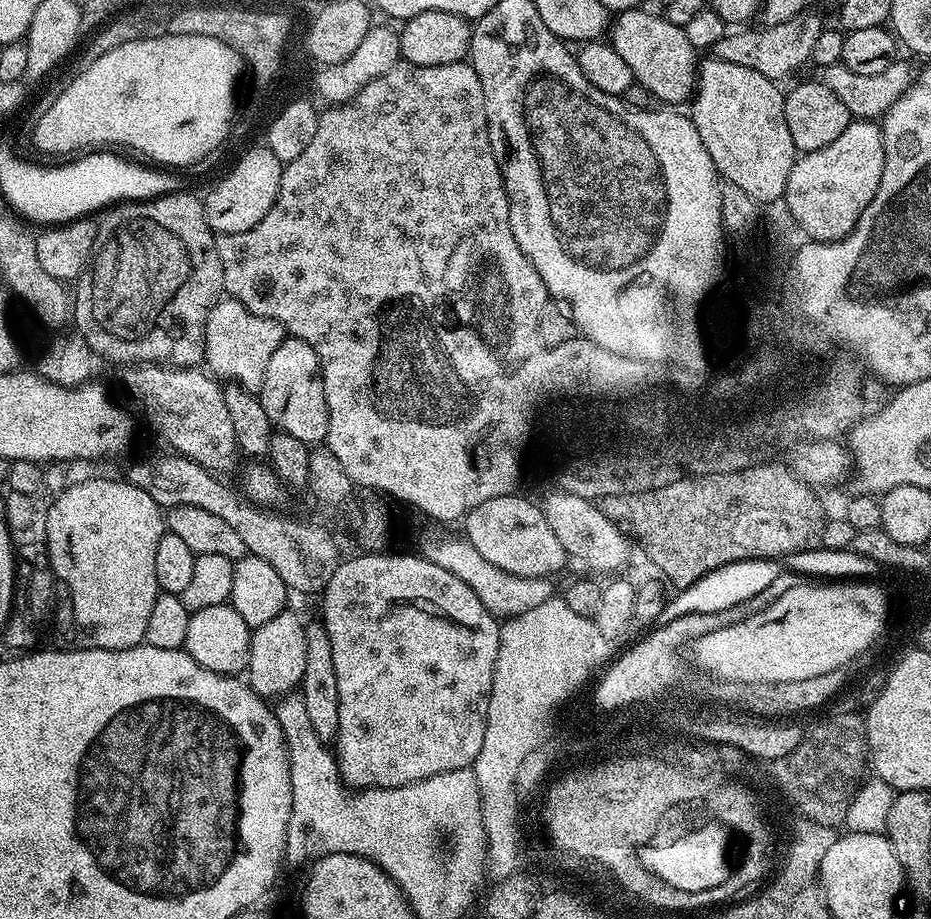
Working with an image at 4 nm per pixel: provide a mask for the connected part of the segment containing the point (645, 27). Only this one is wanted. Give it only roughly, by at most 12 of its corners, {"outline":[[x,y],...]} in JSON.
{"outline":[[615,13],[610,43],[664,106],[696,90],[698,50],[667,15]]}

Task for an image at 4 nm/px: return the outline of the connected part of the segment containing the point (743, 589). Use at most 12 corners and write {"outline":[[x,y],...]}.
{"outline":[[779,561],[728,563],[665,603],[664,626],[692,613],[718,613],[760,594]]}

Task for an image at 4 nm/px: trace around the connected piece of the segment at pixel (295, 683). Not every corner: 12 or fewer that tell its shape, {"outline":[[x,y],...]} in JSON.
{"outline":[[292,611],[252,629],[246,680],[259,696],[295,693],[306,624]]}

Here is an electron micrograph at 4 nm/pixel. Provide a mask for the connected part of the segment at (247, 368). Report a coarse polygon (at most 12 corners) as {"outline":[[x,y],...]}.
{"outline":[[222,298],[206,322],[213,377],[256,394],[285,338],[278,321]]}

